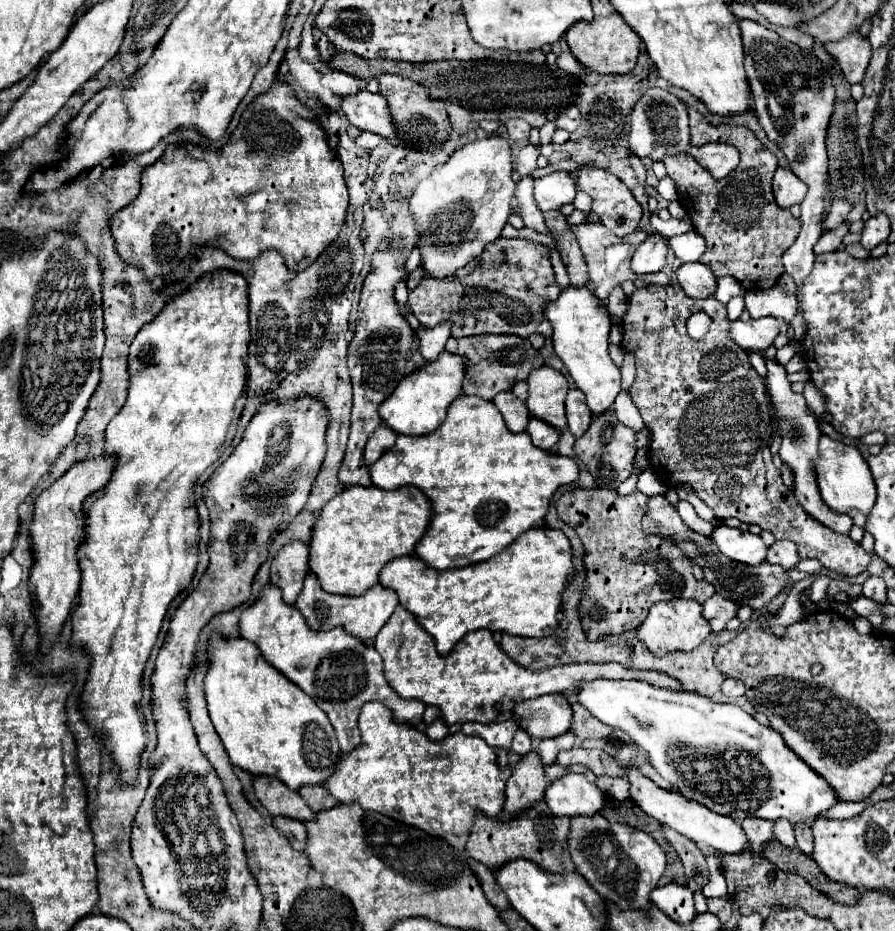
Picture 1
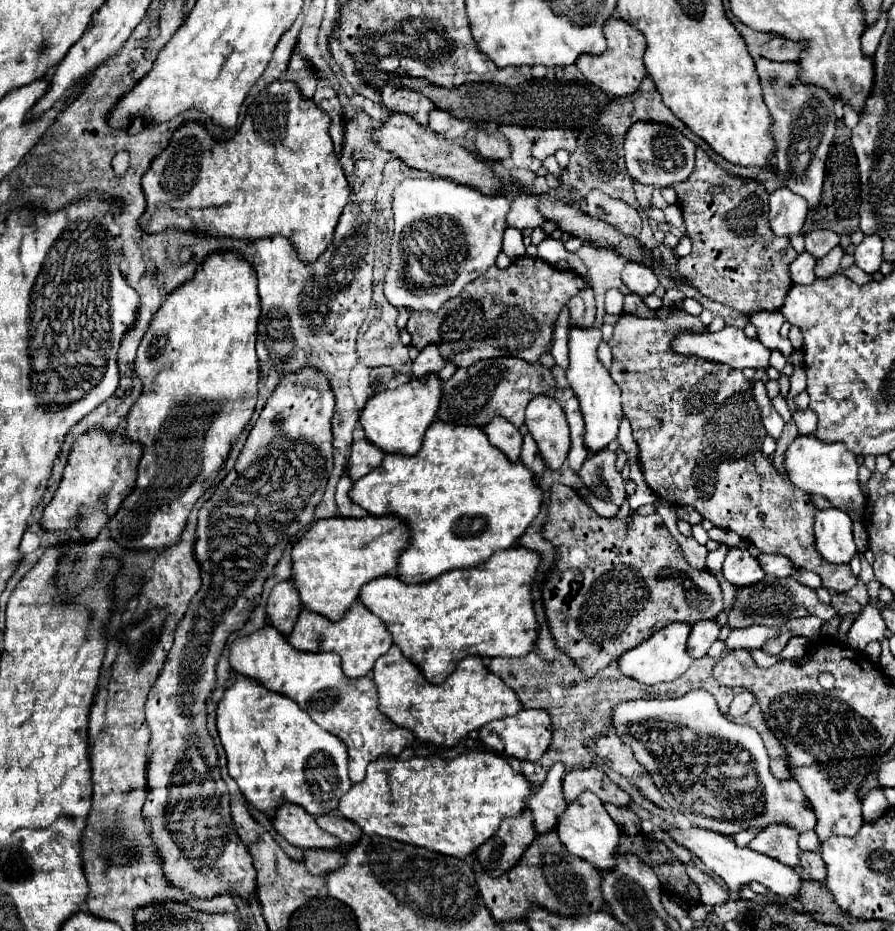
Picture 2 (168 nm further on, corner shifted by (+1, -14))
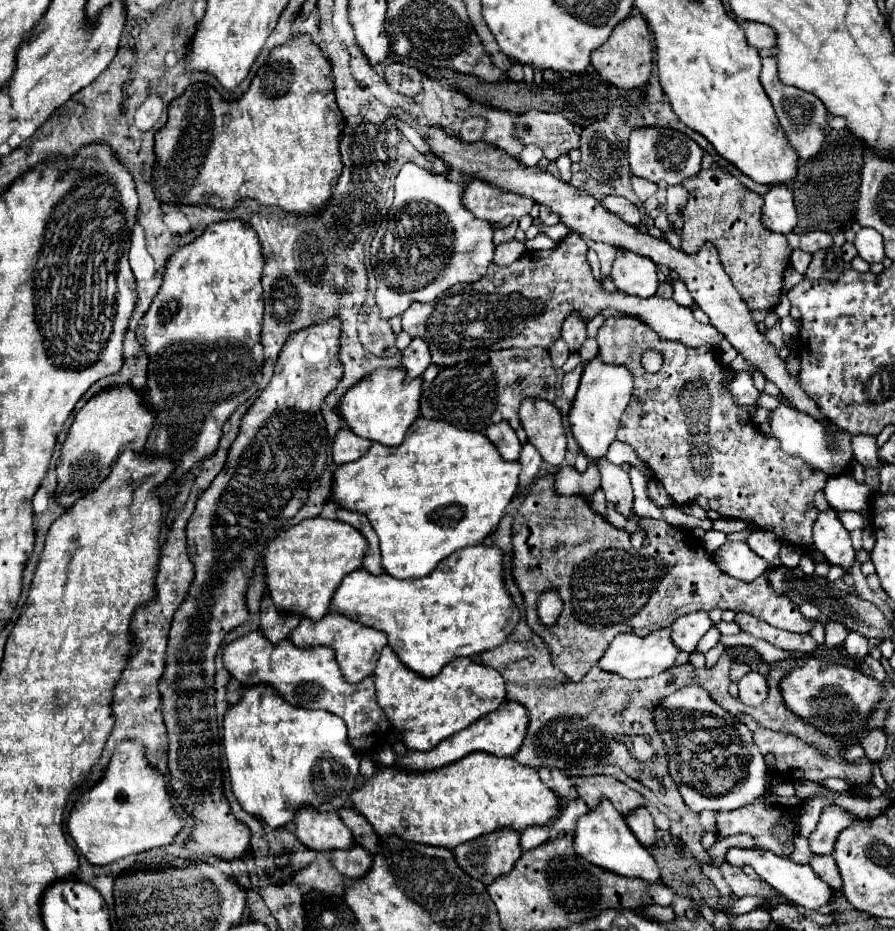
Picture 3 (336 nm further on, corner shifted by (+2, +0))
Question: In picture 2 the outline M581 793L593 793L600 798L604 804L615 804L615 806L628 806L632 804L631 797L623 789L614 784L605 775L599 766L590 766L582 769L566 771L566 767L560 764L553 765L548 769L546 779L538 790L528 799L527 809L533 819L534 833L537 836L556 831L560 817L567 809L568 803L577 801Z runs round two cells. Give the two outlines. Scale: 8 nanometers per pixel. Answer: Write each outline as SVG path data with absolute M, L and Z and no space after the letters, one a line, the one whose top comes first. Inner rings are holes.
M553 765L548 769L545 782L528 799L527 809L530 810L537 836L556 831L560 817L567 809L568 800L562 786L565 774L565 766Z
M599 766L566 771L562 786L568 803L577 801L581 793L593 793L604 804L615 804L615 806L632 804L629 794L614 784Z

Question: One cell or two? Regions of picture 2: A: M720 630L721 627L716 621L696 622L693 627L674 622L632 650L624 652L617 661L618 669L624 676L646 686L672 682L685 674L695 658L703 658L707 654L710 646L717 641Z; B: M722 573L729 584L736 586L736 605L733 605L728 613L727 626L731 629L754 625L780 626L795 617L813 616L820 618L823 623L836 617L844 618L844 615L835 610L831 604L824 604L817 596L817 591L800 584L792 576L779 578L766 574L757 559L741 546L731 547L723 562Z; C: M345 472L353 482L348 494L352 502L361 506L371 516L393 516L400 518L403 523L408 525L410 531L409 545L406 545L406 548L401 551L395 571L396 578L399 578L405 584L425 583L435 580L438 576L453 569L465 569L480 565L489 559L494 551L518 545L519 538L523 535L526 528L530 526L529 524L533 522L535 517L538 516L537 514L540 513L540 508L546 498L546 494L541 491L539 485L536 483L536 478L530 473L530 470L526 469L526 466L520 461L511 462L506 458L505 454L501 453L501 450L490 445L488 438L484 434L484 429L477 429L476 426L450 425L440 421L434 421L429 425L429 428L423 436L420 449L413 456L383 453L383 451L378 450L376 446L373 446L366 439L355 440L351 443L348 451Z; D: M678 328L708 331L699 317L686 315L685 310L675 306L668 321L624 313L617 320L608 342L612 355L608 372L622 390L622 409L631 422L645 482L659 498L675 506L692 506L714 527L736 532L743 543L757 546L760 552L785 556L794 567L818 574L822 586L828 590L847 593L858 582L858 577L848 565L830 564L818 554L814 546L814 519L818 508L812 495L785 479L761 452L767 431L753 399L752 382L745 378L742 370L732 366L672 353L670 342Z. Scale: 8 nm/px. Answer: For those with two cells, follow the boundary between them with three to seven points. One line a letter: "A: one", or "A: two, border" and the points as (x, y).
A: two, border (692, 627), (686, 639), (685, 649), (694, 658)
B: two, border (766, 575), (751, 585), (736, 587)
C: two, border (385, 453), (375, 467), (353, 482)
D: one

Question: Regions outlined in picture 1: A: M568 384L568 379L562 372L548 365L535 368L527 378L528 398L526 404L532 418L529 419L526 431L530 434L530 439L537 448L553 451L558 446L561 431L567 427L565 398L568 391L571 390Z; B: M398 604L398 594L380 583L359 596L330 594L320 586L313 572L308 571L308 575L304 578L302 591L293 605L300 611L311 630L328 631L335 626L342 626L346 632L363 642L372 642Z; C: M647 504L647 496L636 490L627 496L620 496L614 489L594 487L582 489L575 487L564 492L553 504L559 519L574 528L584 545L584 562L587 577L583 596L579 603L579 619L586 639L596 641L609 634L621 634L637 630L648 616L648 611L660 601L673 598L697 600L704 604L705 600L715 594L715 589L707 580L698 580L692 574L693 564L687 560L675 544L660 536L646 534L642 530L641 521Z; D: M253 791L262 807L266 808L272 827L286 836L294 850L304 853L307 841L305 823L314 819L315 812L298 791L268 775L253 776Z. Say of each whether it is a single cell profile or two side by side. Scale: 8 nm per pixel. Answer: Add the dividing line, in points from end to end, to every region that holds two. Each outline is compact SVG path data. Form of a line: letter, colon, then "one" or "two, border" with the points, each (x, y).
A: two, border (532, 417), (538, 417), (560, 431)
B: one
C: one
D: two, border (270, 817), (282, 815), (301, 820), (304, 823)

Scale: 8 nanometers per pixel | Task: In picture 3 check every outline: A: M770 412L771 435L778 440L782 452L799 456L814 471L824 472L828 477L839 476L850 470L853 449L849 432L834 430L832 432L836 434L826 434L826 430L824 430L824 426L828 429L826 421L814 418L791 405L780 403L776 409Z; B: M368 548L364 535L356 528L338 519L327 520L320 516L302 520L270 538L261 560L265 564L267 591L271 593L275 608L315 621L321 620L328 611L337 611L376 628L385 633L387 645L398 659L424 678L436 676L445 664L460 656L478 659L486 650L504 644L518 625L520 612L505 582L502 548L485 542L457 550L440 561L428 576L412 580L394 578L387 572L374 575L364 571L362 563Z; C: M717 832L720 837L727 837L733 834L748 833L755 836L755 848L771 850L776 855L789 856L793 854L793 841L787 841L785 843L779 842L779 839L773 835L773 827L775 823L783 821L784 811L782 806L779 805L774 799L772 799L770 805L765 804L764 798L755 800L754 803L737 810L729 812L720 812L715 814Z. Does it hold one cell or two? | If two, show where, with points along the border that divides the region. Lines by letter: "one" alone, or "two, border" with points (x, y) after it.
A: one
B: two, border (361, 568), (354, 569), (341, 581), (331, 598), (329, 610)
C: one

